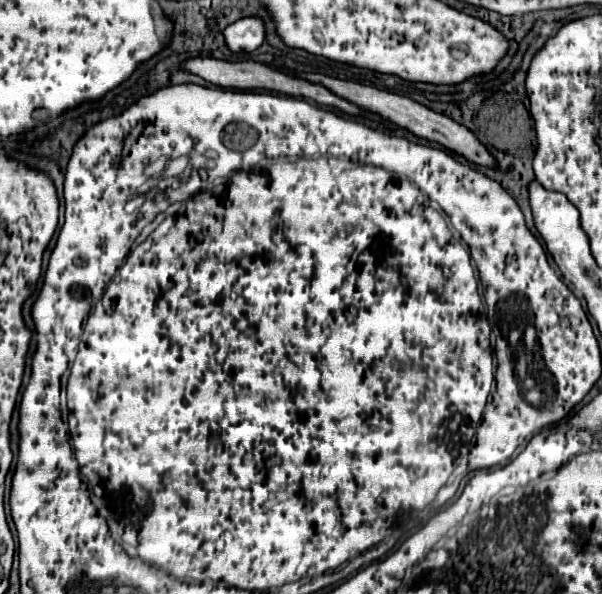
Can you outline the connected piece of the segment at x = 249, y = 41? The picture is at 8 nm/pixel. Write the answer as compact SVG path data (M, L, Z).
M242 18L230 24L222 34L230 52L252 52L264 42L264 22L260 18Z

